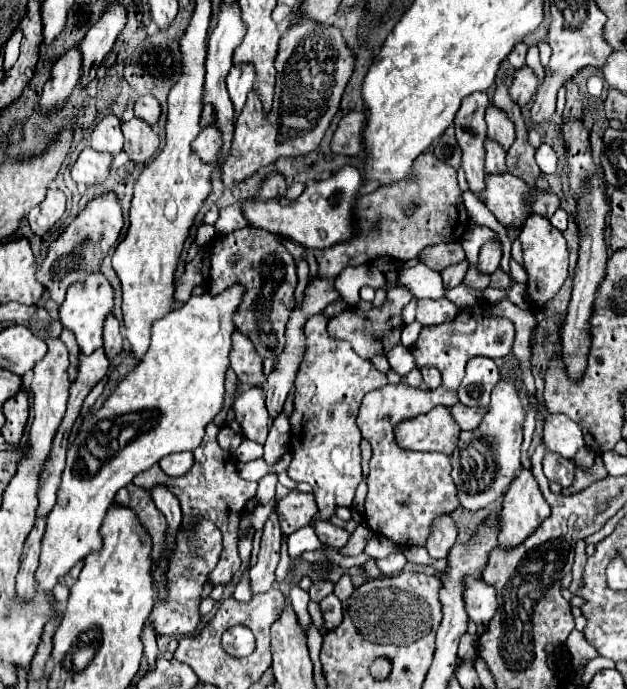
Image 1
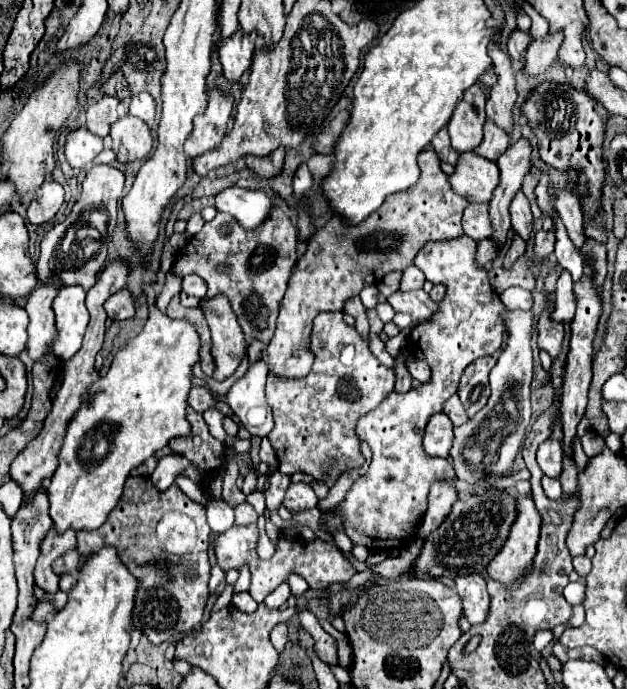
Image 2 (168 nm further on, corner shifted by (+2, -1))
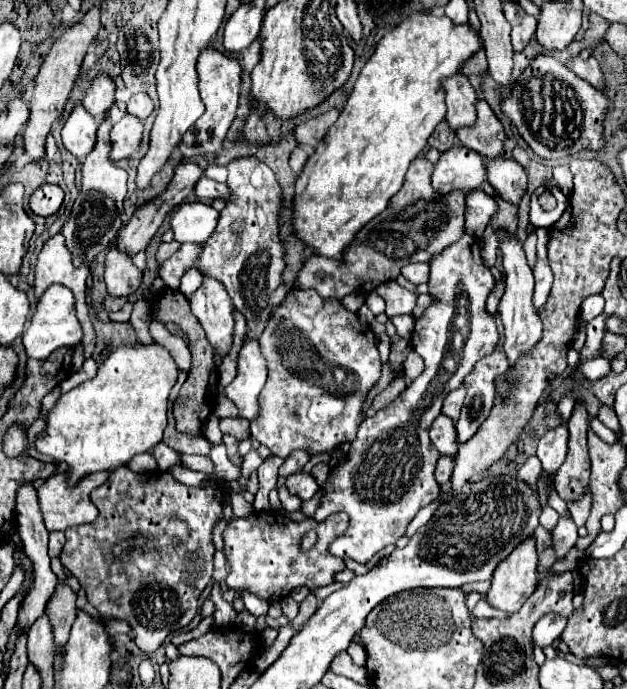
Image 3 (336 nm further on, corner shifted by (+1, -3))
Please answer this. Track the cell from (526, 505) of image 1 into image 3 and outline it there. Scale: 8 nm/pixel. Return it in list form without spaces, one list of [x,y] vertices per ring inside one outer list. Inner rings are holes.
[[[527,537],[513,553],[497,565],[487,599],[493,607],[515,613],[537,587],[537,549],[535,539]]]

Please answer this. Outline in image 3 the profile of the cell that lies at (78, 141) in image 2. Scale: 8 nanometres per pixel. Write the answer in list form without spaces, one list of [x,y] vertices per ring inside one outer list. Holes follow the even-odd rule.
[[[77,105],[61,131],[65,149],[79,161],[83,161],[97,143],[97,127],[99,123],[89,117],[89,113],[85,113],[83,105]]]

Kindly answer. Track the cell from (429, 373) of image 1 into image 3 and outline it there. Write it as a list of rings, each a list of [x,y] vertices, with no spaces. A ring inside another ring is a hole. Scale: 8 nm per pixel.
[[[413,351],[407,355],[407,359],[405,359],[403,365],[405,365],[405,375],[409,379],[417,379],[419,373],[423,371],[423,359],[417,353],[413,353]]]

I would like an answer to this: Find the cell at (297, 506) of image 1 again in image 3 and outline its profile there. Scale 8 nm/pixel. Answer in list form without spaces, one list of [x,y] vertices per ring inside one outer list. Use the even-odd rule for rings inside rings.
[[[295,473],[293,477],[287,477],[285,481],[287,489],[291,495],[297,495],[301,501],[309,501],[317,491],[319,491],[319,485],[315,483],[315,479],[309,475],[309,473]]]

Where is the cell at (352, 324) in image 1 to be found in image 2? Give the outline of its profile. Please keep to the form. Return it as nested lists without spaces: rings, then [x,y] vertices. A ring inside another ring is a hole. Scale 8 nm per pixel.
[[[408,267],[404,269],[402,273],[402,285],[400,285],[400,291],[414,291],[414,289],[422,289],[424,285],[424,273],[418,269],[418,267]]]

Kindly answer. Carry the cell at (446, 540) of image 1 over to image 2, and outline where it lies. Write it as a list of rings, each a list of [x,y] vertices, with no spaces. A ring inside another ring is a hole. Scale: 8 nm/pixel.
[[[436,481],[430,487],[430,497],[428,497],[428,511],[424,515],[424,521],[418,529],[418,537],[424,539],[428,537],[444,519],[444,515],[450,513],[454,501],[458,499],[456,485],[452,481]]]

